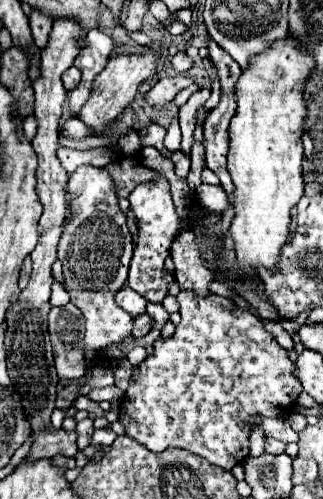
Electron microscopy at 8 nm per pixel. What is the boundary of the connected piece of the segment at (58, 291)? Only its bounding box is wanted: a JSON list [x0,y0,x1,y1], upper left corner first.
[51,282,69,306]

